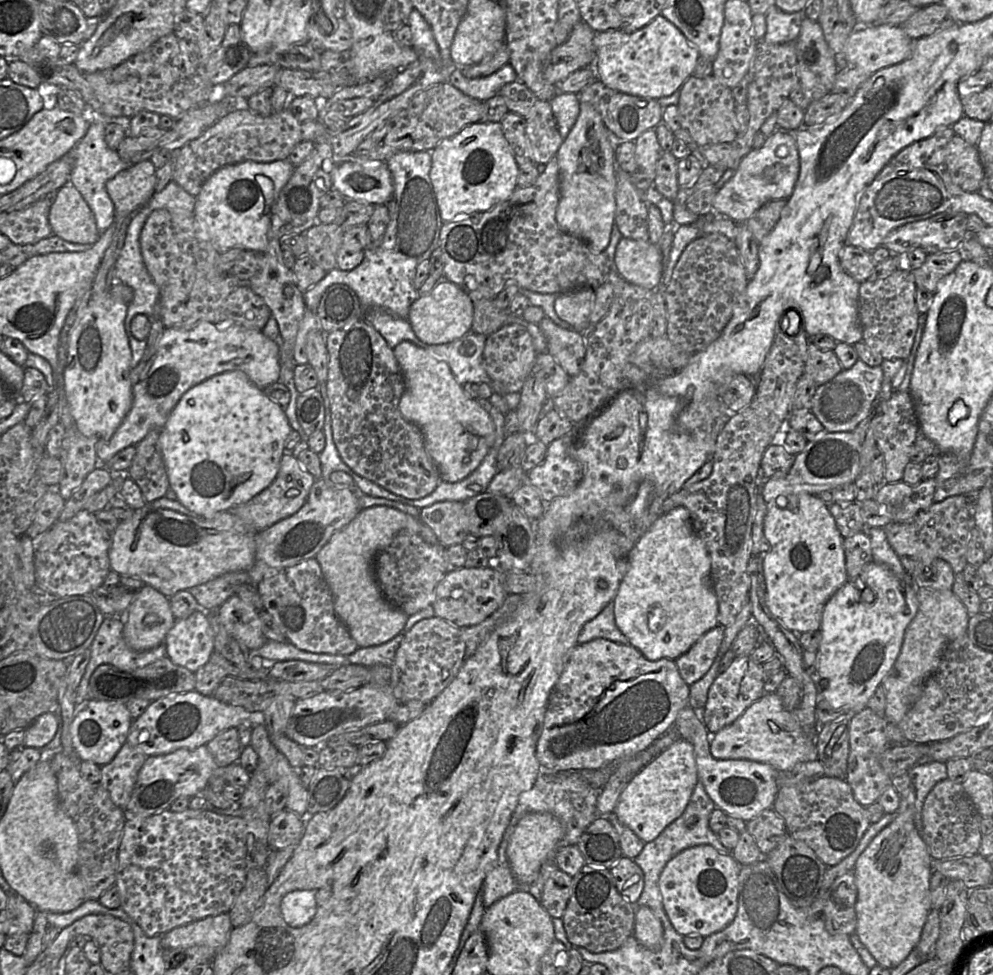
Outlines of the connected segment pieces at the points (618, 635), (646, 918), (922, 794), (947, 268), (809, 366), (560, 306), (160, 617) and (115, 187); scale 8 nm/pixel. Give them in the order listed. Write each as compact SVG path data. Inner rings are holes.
M613 600L583 625L577 637L577 643L583 644L596 638L605 638L624 645L629 644L628 638L616 625Z
M647 906L636 908L634 936L643 947L650 950L659 950L663 944L662 923Z
M932 761L920 765L915 765L909 770L909 777L916 791L915 805L923 829L922 809L924 801L932 788L940 781L948 778L945 762Z
M958 249L928 254L923 265L912 271L916 286L928 290L934 296L938 282L952 273L962 261Z
M809 339L804 374L810 376L817 385L821 385L834 378L842 369L833 350L819 349Z
M580 287L558 294L554 302L556 314L571 327L582 332L589 324L595 289Z
M147 584L135 593L127 612L117 617L124 624L127 645L135 651L151 650L163 643L176 621L170 597Z
M143 160L107 181L106 190L114 204L114 232L126 218L141 208L154 194L155 166Z

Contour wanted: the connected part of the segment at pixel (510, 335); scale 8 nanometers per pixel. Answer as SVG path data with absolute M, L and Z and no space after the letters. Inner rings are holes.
M509 323L487 336L483 350L483 365L488 376L499 383L507 393L520 392L535 364L536 354L533 339L526 327Z

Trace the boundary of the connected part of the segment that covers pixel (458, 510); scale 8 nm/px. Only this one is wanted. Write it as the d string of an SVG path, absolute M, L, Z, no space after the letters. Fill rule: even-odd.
M441 501L419 510L420 520L435 533L444 547L461 544L468 532L462 501Z

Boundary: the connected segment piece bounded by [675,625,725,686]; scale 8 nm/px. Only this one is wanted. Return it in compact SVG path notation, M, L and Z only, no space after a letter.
M716 625L694 643L687 652L675 659L679 673L688 686L702 678L712 666L724 637L724 628L721 625Z

